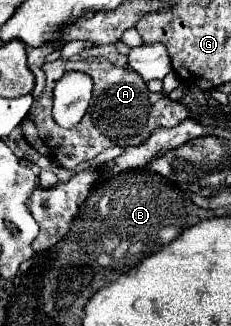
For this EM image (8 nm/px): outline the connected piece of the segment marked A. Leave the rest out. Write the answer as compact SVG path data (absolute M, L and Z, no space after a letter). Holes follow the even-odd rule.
M98 57L80 59L80 61L56 59L52 63L44 63L42 71L46 73L46 89L44 89L40 101L28 113L28 119L24 119L22 131L24 131L26 141L40 155L54 159L56 163L60 163L62 167L66 167L70 171L80 167L80 163L94 159L104 149L110 149L116 145L120 145L120 147L140 145L150 137L150 133L154 129L176 127L180 121L184 121L190 115L190 111L180 101L172 101L164 93L148 91L144 79L136 71L116 67L106 59L98 59ZM60 67L84 71L94 81L94 95L92 95L88 113L82 117L80 125L76 125L72 129L62 129L52 119L52 91L54 91L56 81L60 79Z

